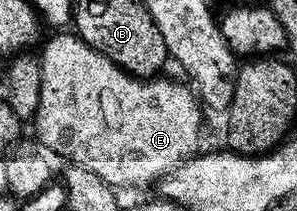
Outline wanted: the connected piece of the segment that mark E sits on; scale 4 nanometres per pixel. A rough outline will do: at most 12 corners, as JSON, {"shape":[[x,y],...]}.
{"shape":[[44,43],[48,154],[123,190],[200,152],[186,84]]}

